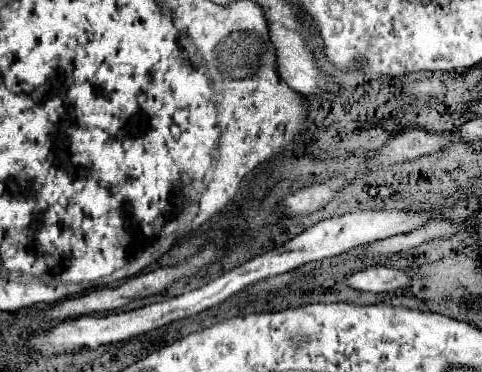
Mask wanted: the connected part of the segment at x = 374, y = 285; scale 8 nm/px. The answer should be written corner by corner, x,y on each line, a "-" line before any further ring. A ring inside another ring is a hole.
372,266
360,272
354,272
346,276
346,284
354,290
364,290
364,292
394,292
396,288
404,286
408,282
408,276
400,270
386,268
386,266

